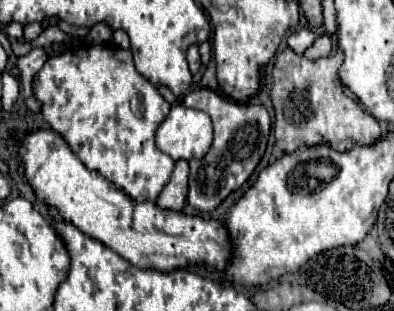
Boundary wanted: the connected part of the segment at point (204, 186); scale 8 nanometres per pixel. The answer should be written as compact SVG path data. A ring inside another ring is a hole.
M199 88L191 90L185 98L183 104L187 108L203 110L211 116L213 126L215 126L215 140L209 152L201 160L191 160L191 174L189 174L189 204L197 210L213 210L217 208L229 192L237 190L255 170L259 164L265 146L267 146L267 136L271 128L271 118L269 112L263 106L255 104L237 104L231 102L211 88Z

